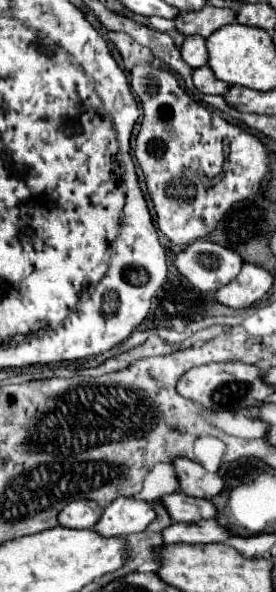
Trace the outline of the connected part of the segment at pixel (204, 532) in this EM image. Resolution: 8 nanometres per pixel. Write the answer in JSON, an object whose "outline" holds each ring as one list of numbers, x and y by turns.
{"outline":[[202,519,196,523,172,523,162,529,164,543,218,543,230,533,218,525,216,519]]}

